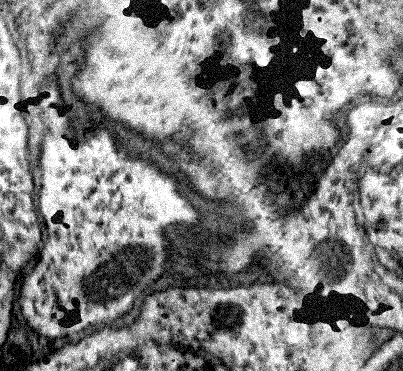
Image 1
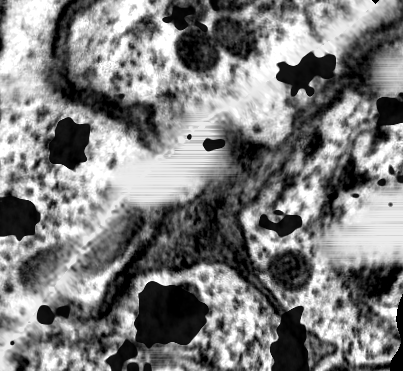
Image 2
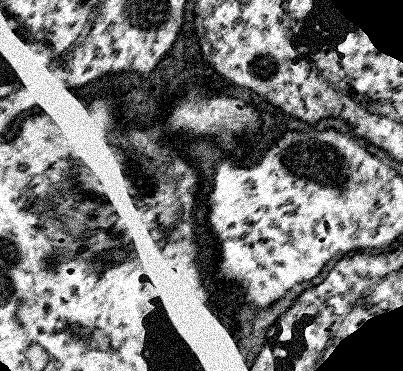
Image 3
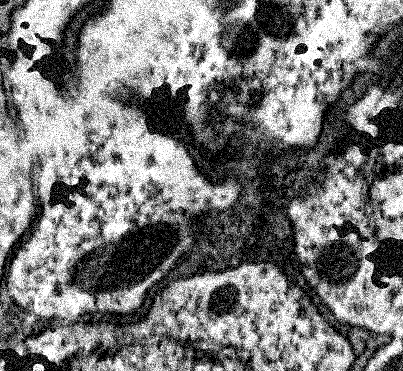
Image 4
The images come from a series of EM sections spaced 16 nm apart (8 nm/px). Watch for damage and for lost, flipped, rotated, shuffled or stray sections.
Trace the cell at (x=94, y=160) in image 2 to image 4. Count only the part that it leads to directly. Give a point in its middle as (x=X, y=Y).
(x=122, y=200)

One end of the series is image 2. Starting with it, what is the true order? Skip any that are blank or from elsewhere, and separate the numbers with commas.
2, 4, 1, 3

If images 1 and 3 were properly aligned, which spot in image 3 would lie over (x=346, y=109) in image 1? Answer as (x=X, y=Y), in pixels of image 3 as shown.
(x=1, y=141)

